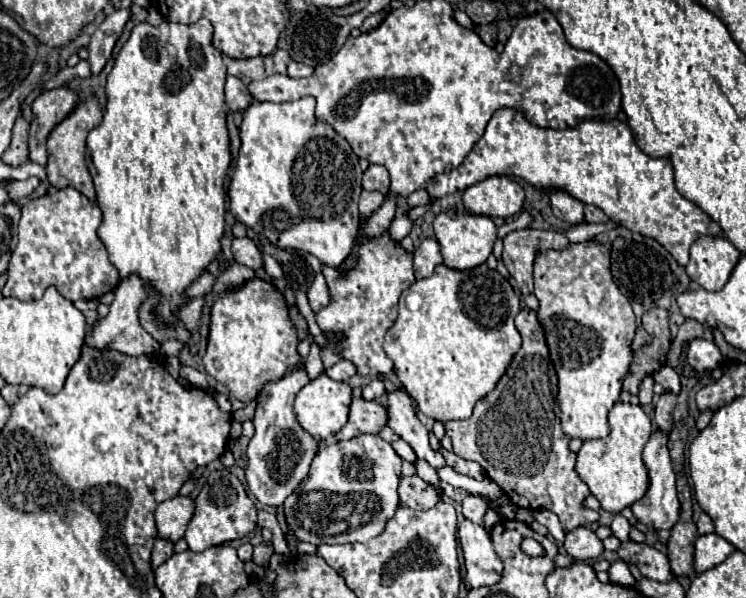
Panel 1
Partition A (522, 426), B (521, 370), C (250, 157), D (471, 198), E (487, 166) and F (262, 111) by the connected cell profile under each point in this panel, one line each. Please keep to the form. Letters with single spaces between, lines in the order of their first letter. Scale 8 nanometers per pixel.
A B
C F
D
E

